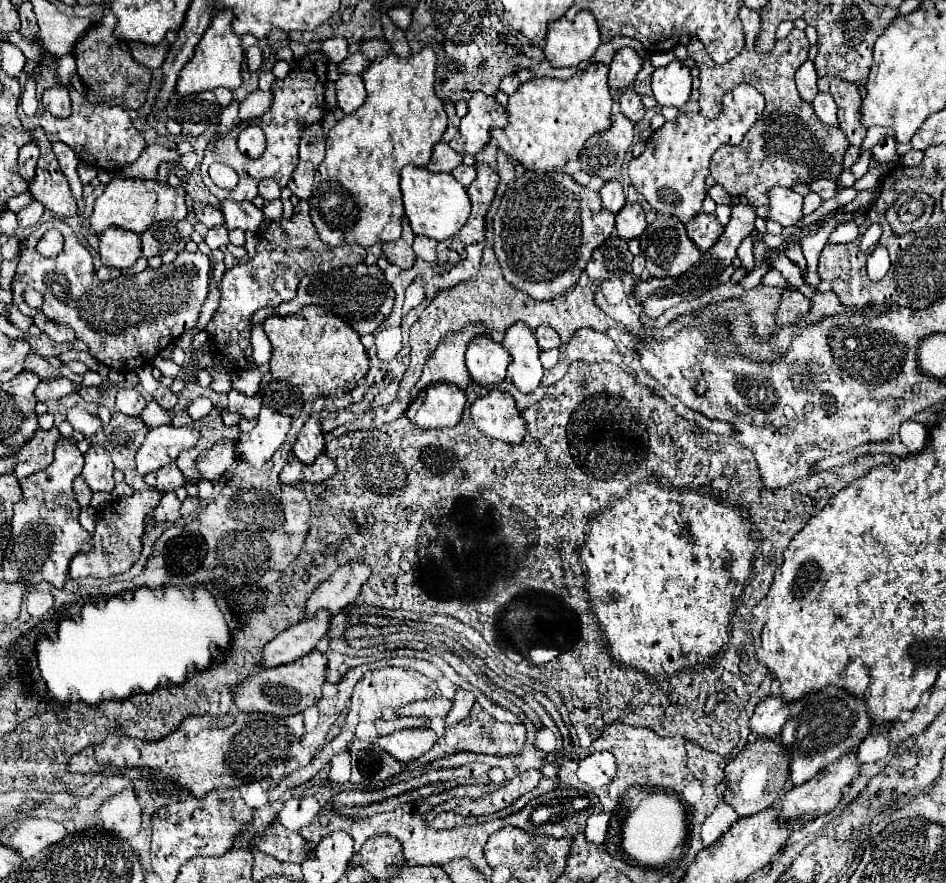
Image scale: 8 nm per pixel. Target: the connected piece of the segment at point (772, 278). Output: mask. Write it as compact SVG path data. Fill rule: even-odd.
M770 270L762 280L760 280L760 286L778 286L778 288L792 288L788 286L788 282L784 280L784 276L778 272L778 270Z

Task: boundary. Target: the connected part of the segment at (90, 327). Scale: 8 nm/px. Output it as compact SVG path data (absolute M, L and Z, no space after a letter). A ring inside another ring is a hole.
M44 222L30 234L30 238L26 238L26 250L20 256L16 276L12 282L14 302L18 304L18 310L22 314L34 318L36 312L44 312L46 318L60 322L60 324L68 324L76 332L76 338L88 344L92 358L96 358L98 362L102 362L108 368L118 370L118 372L134 372L140 366L150 364L160 354L160 350L164 350L168 344L176 342L184 332L192 330L196 326L198 314L208 298L208 292L210 292L210 258L202 252L186 252L186 250L180 252L174 262L162 264L158 270L146 268L140 274L128 274L128 276L122 274L114 282L102 282L96 276L90 252L80 244L76 232L66 222ZM50 228L56 228L64 236L64 250L56 258L44 258L34 248L36 242ZM26 288L34 288L34 290L42 292L44 302L42 302L40 310L30 308L24 302Z

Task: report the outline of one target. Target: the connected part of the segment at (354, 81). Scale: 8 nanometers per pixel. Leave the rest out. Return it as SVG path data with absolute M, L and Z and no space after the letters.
M340 74L340 78L336 80L336 92L338 92L338 108L344 114L350 114L356 108L360 108L360 104L366 98L364 82L358 74Z

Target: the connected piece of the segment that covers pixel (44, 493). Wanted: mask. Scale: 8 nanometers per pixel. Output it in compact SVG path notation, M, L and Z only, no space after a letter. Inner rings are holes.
M60 436L54 448L54 462L46 470L20 480L24 496L14 504L12 538L2 558L2 572L6 582L36 586L40 582L52 580L56 588L62 588L68 580L70 560L94 546L92 534L86 532L78 522L80 506L72 492L72 480L81 474L83 466L84 456L77 443Z

